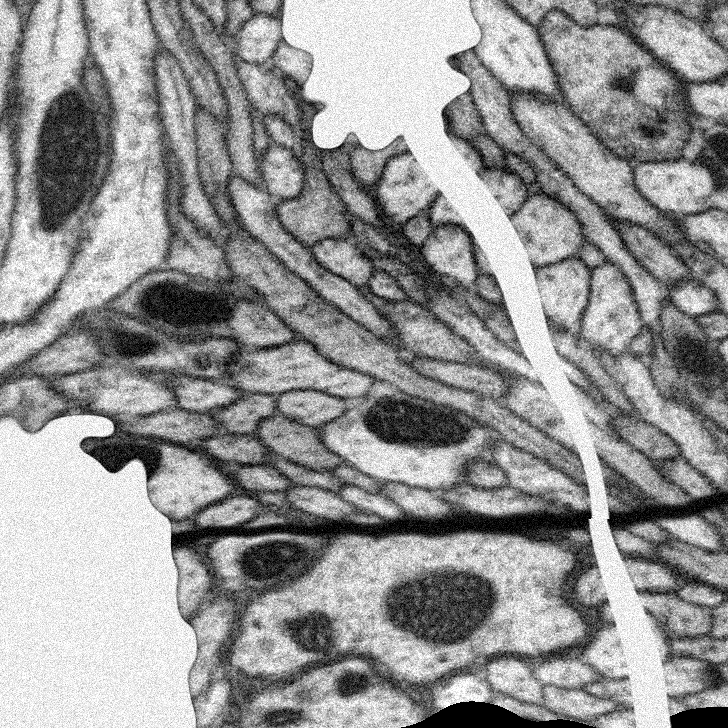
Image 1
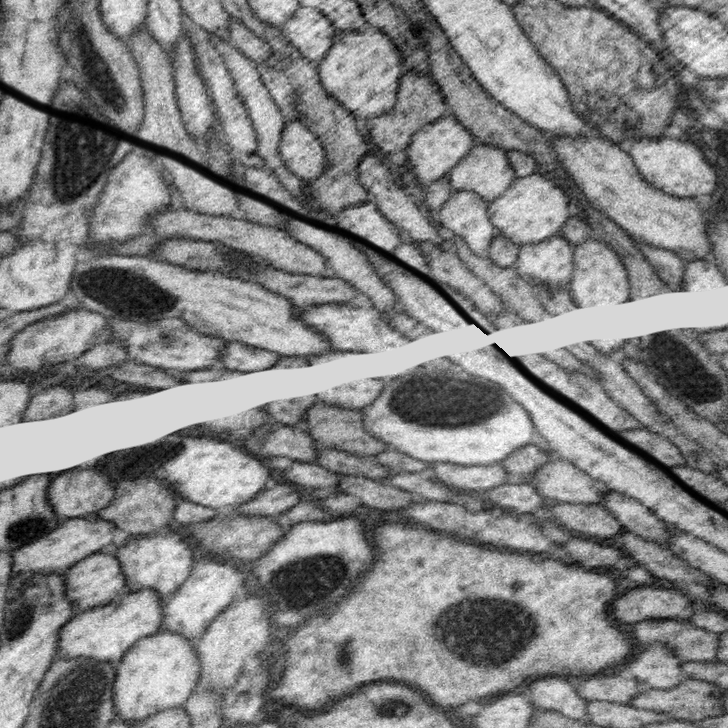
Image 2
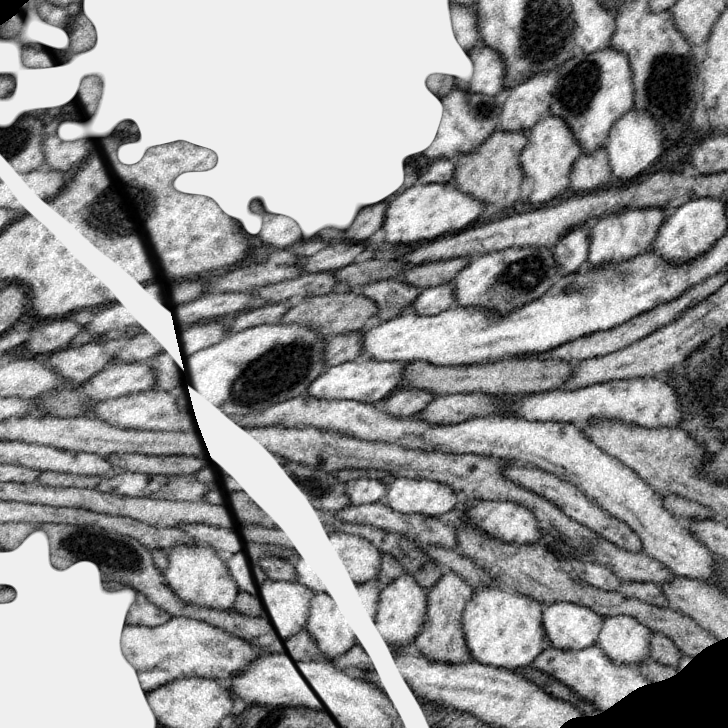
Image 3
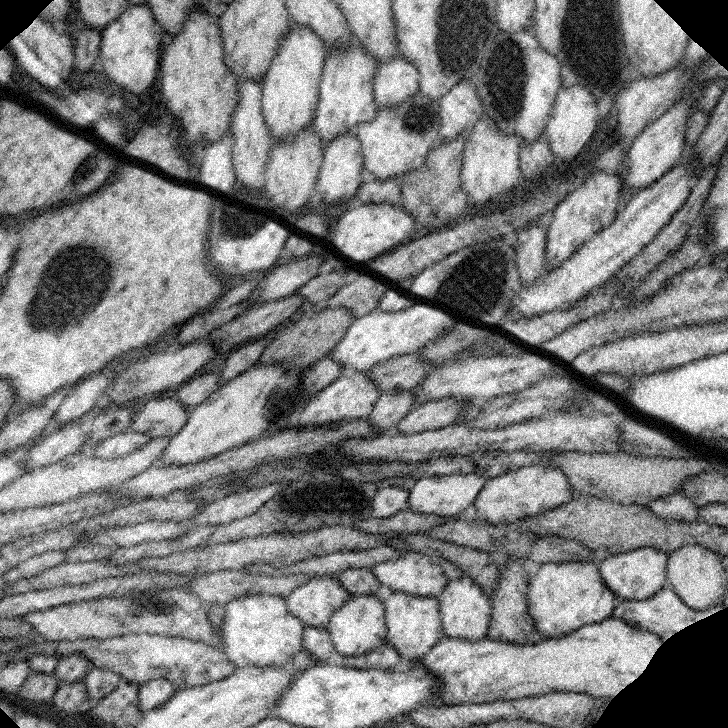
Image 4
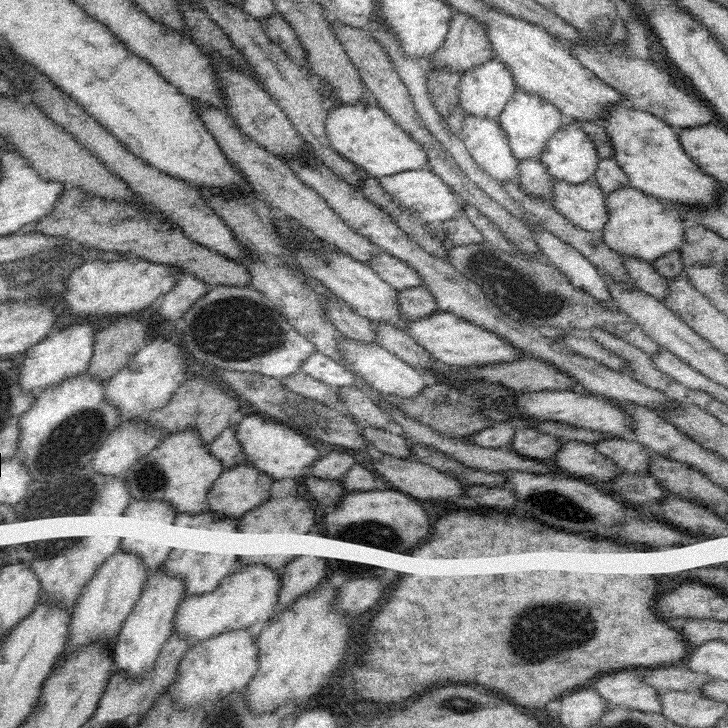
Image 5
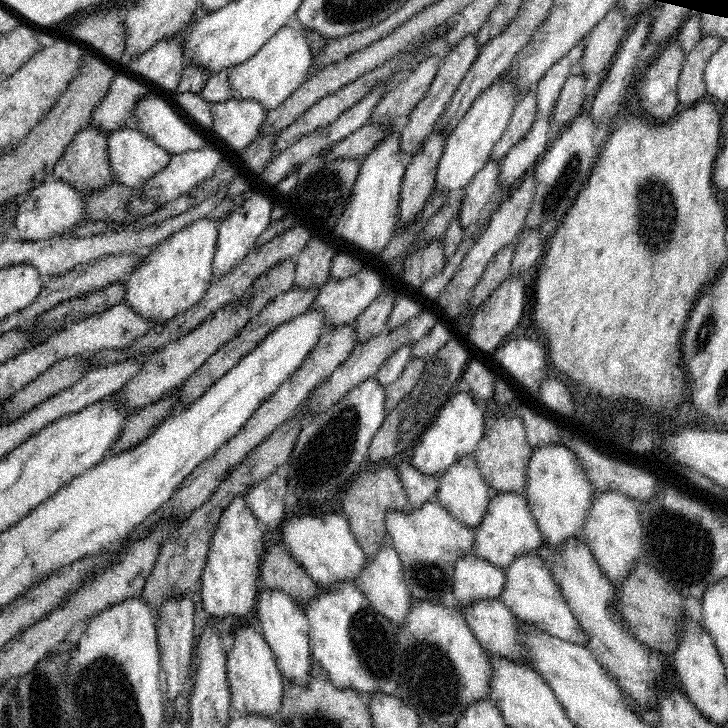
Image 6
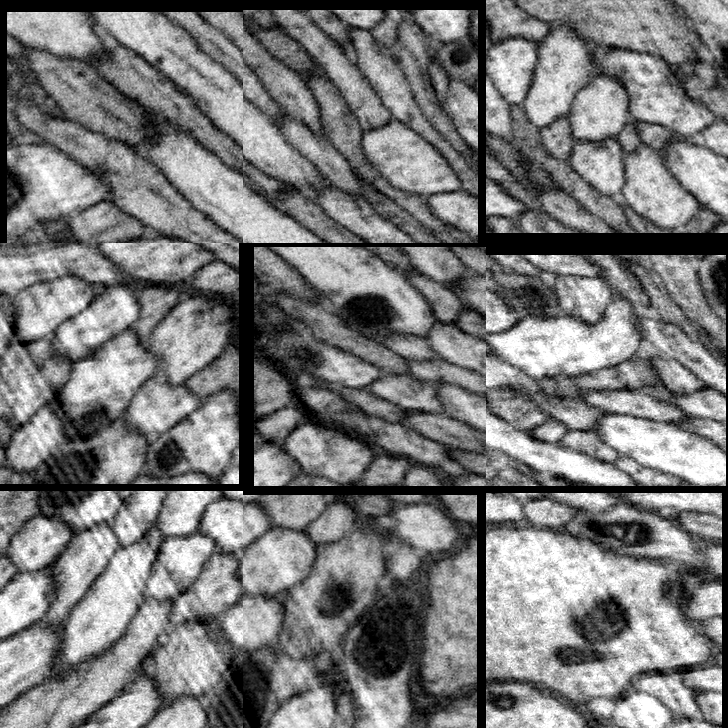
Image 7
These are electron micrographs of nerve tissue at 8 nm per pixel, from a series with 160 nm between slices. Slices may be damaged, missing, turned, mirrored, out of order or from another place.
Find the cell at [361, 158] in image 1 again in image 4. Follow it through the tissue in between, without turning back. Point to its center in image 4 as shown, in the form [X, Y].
[509, 622]

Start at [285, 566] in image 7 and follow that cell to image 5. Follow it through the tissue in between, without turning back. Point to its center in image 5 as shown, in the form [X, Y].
[249, 596]

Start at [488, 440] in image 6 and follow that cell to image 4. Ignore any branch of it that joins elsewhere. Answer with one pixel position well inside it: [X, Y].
[289, 173]

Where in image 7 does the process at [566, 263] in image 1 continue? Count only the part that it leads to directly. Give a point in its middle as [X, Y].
[602, 161]

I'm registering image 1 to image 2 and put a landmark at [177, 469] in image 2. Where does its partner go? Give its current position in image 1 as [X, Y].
[163, 474]

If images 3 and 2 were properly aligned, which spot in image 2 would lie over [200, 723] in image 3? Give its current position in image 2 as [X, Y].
[686, 135]

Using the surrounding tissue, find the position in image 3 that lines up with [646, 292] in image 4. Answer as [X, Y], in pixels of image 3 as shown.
[664, 351]

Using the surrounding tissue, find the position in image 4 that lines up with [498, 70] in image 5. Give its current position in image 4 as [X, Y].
[471, 652]

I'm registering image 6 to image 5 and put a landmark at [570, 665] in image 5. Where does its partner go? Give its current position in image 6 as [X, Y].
[692, 235]

